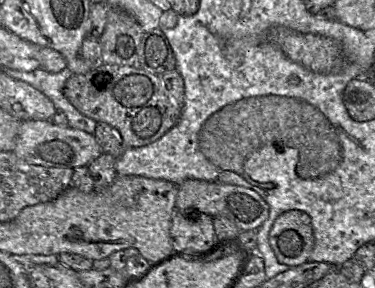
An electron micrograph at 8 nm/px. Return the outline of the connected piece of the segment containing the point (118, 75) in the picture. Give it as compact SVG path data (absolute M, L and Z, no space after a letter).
M99 64L87 73L72 75L64 84L63 95L84 116L115 128L126 148L155 142L181 117L181 108L168 95L160 75L133 66Z

